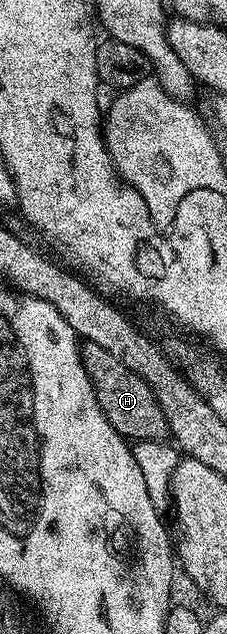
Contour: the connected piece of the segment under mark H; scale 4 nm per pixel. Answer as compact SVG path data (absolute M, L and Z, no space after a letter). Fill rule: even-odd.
M83 341L80 349L84 372L88 372L88 380L96 392L96 400L108 424L112 424L118 434L134 442L156 442L165 439L168 434L166 417L149 384L136 376L136 372L128 369L116 356L112 356L108 348Z

